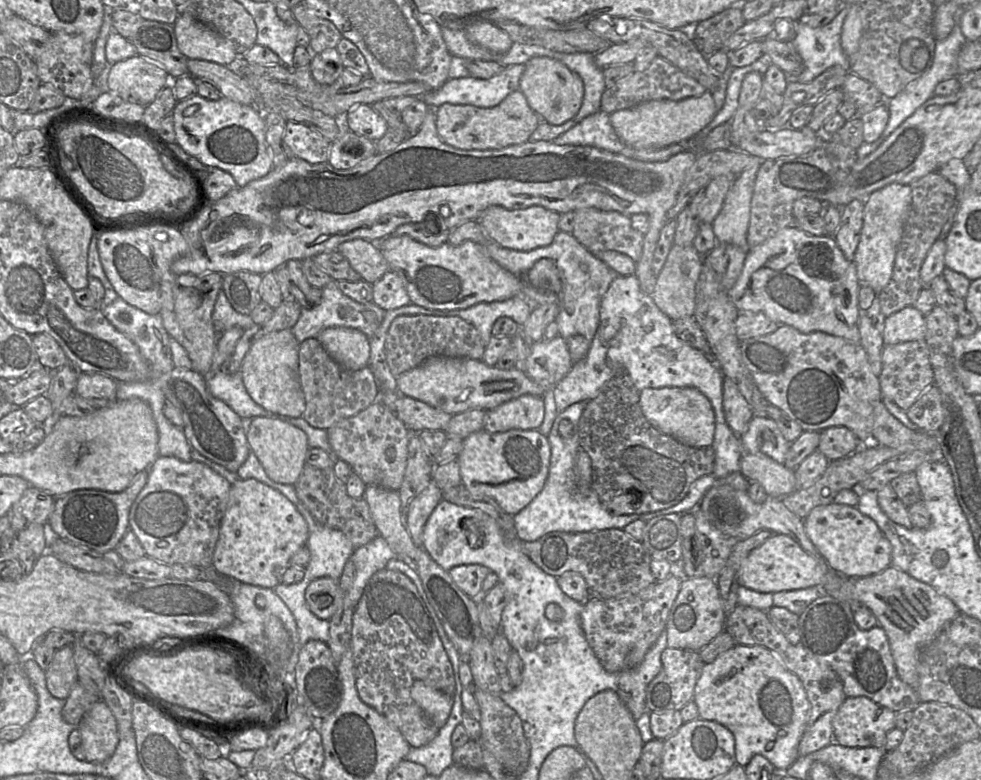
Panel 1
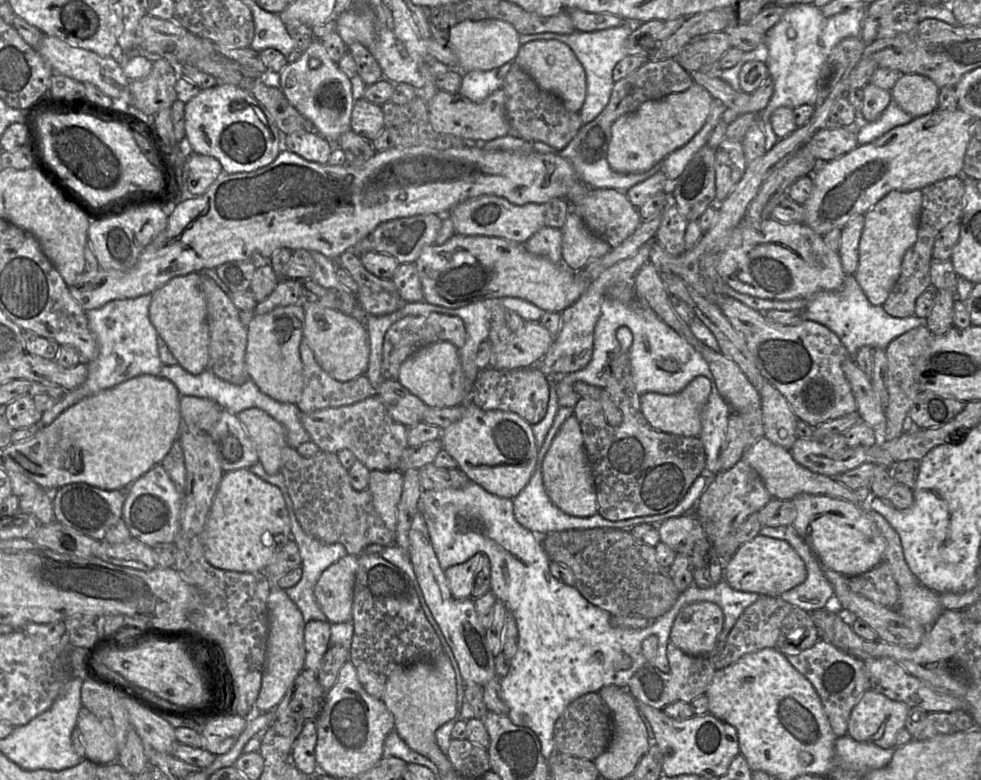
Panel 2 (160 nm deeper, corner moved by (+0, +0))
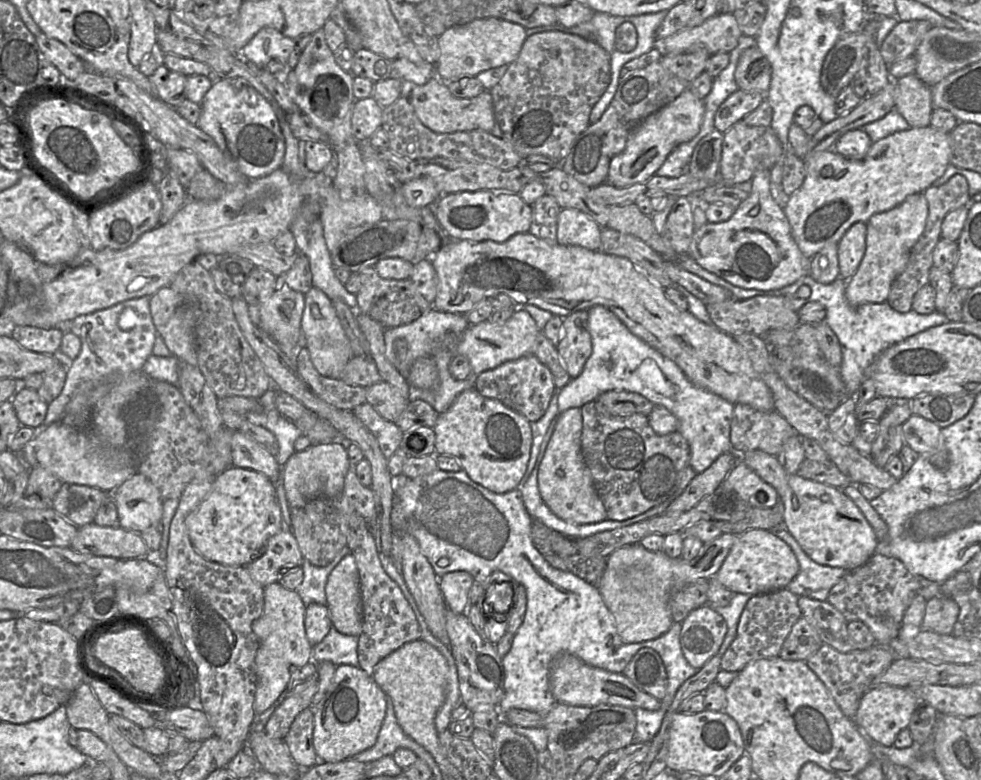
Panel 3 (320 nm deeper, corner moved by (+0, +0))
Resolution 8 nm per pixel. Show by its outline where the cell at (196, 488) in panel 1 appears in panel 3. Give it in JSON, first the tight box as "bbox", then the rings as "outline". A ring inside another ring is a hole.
{"bbox":[108,473,163,534],"outline":[[[136,473],[108,494],[116,505],[121,528],[141,534],[161,522],[163,499],[144,475]]]}

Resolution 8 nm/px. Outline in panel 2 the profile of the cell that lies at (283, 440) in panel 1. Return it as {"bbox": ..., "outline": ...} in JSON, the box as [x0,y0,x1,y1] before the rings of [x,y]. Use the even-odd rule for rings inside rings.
{"bbox":[237,408,287,475],"outline":[[[259,408],[246,409],[237,417],[254,443],[264,470],[270,475],[279,473],[281,451],[287,446],[284,426]]]}

